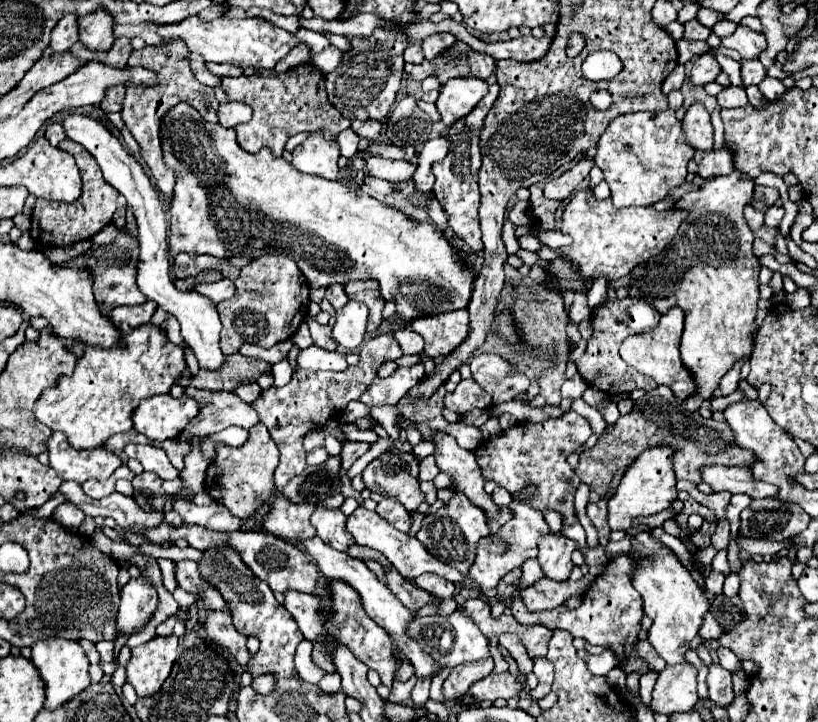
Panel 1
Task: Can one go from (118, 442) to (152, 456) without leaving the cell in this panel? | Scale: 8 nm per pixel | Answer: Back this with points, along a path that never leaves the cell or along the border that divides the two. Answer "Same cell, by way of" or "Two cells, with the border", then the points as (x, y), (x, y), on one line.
Two cells, with the border (123, 455), (124, 448), (130, 442), (136, 444), (146, 443)

